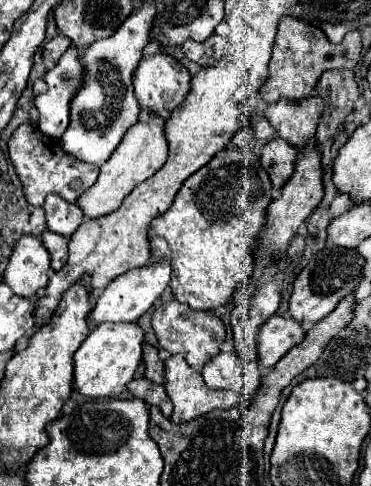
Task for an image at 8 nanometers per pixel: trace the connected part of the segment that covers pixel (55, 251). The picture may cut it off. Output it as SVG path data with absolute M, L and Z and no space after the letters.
M48 229L42 231L40 239L42 239L46 251L50 253L50 267L54 271L60 271L64 267L64 263L66 263L66 257L68 257L68 239L62 237L62 235L56 235L56 233L48 231Z

